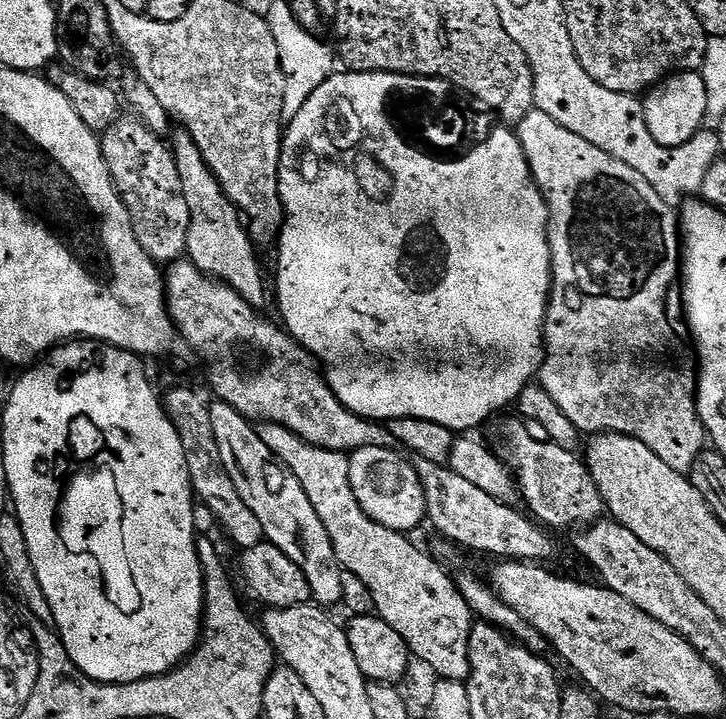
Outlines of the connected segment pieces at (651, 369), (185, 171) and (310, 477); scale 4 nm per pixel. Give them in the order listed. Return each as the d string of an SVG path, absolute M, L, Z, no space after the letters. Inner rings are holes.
M539 110L527 112L518 121L518 135L520 145L528 159L528 165L536 185L544 194L544 200L548 203L548 241L550 242L550 254L552 255L552 291L548 297L548 313L544 315L544 338L542 341L542 363L538 369L538 382L558 402L558 410L574 422L581 433L595 434L598 432L620 432L624 436L633 436L638 442L650 446L670 470L678 470L685 474L691 473L692 467L696 464L696 456L699 452L705 451L706 433L704 424L700 420L698 406L696 405L696 389L698 387L698 372L694 367L694 360L691 355L687 356L678 345L672 341L672 328L668 325L668 308L664 303L668 300L668 291L672 283L677 283L682 272L682 229L678 223L677 213L673 205L663 200L638 174L638 170L630 170L626 162L618 162L606 150L598 150L586 138L578 138L578 134L570 134L550 114Z
M183 130L173 131L170 136L172 157L178 166L178 182L182 182L182 194L186 198L186 210L190 212L190 230L188 231L187 259L198 266L208 276L221 280L230 290L234 290L250 306L260 310L270 300L270 292L264 289L264 272L260 269L260 260L256 257L257 245L252 243L252 234L240 211L226 198L218 178L206 166L202 150L194 138Z
M261 423L258 431L262 442L270 446L277 460L290 469L298 482L302 482L302 490L306 490L310 506L318 510L318 518L322 518L322 526L326 526L326 534L330 534L330 542L334 546L334 554L341 569L350 574L358 574L358 578L366 582L370 594L374 594L375 615L394 626L394 630L402 634L409 653L415 659L417 656L418 659L425 660L437 672L437 677L467 681L470 674L470 630L474 617L466 598L462 598L455 579L451 575L448 577L440 569L440 564L434 557L427 556L418 545L411 544L405 533L390 530L364 513L350 486L350 462L345 453L312 445L286 426L277 423Z

